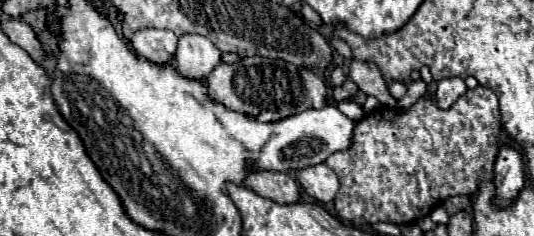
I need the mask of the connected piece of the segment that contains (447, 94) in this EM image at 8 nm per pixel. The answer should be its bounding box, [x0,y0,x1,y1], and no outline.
[437,77,467,109]

